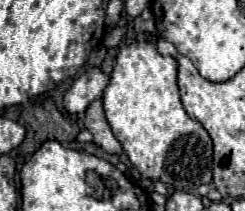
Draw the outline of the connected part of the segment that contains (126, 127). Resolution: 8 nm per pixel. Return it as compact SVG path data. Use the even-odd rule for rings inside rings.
M142 40L122 48L102 96L104 112L128 160L144 178L160 180L172 190L196 192L200 184L212 182L212 140L182 108L176 74L176 58L158 54L152 42Z

